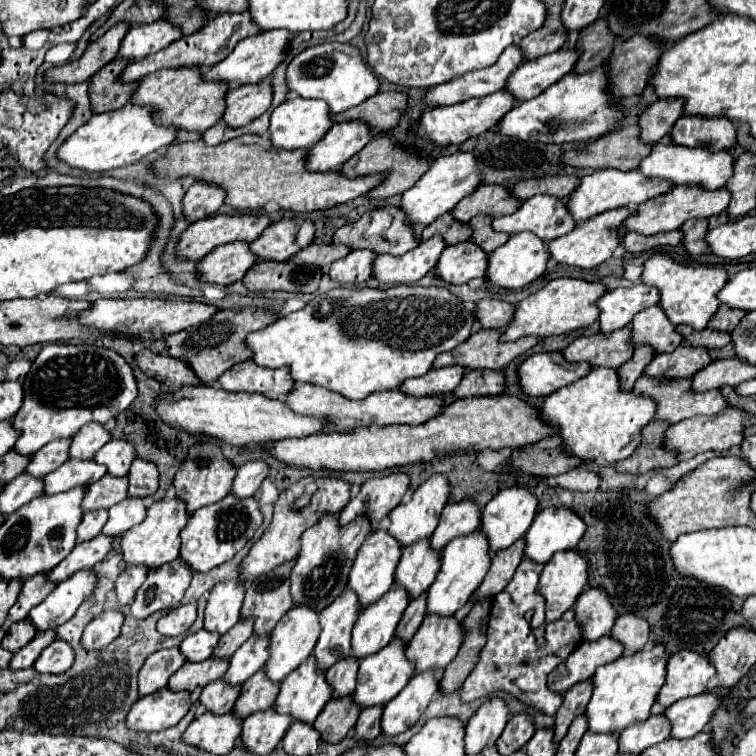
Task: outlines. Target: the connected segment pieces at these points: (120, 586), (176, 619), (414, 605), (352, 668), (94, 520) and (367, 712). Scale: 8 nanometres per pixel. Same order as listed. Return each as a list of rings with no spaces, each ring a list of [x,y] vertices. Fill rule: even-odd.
[[[133,566],[133,568],[125,568],[119,578],[115,580],[115,592],[117,592],[117,598],[121,604],[131,604],[135,600],[135,594],[137,590],[141,588],[141,584],[145,582],[147,578],[147,568],[141,568],[141,566]]]
[[[195,604],[177,606],[177,608],[169,610],[165,616],[159,618],[157,630],[163,636],[179,636],[179,634],[185,634],[191,628],[191,624],[195,622],[195,616],[197,616],[197,606]]]
[[[425,592],[421,596],[417,596],[417,600],[411,600],[399,626],[397,626],[397,632],[395,636],[403,638],[403,640],[411,640],[411,636],[417,632],[417,628],[421,626],[425,618]]]
[[[349,656],[345,660],[339,660],[337,664],[333,664],[333,668],[327,670],[327,682],[333,686],[333,696],[347,696],[353,692],[357,664],[359,660],[355,656]]]
[[[97,510],[97,512],[87,512],[79,524],[79,530],[77,530],[77,540],[79,542],[85,542],[85,540],[91,540],[95,538],[97,534],[101,534],[101,528],[105,526],[107,522],[107,510]]]
[[[363,708],[361,716],[357,720],[357,726],[353,730],[355,738],[359,740],[373,740],[375,736],[381,734],[381,708]]]

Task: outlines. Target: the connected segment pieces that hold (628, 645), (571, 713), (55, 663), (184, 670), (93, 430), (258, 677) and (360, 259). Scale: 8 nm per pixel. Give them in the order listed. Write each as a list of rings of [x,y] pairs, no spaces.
[[[633,614],[619,616],[611,630],[611,636],[615,640],[619,640],[627,652],[639,652],[647,644],[649,622],[641,620],[639,616],[633,616]]]
[[[585,680],[581,684],[575,684],[563,694],[563,704],[557,710],[557,718],[555,718],[555,740],[557,742],[567,734],[567,728],[571,726],[573,718],[585,712],[585,704],[589,704],[591,692],[593,692],[593,680]]]
[[[55,640],[39,654],[39,658],[35,660],[35,670],[43,674],[63,674],[71,668],[73,658],[73,648],[65,640]]]
[[[209,656],[203,662],[185,662],[169,680],[167,688],[171,690],[187,690],[193,692],[197,686],[203,688],[205,684],[217,680],[227,672],[229,660],[217,660],[215,656]]]
[[[85,424],[85,428],[81,428],[81,432],[77,432],[77,436],[73,436],[69,456],[89,460],[109,440],[111,440],[111,432],[105,426],[101,426],[101,424]]]
[[[261,668],[243,684],[241,696],[233,710],[237,712],[237,716],[247,718],[251,712],[259,712],[273,706],[277,692],[279,692],[279,684],[273,684],[265,676],[265,668]]]
[[[353,250],[349,256],[337,260],[329,268],[329,276],[337,282],[357,282],[363,284],[369,276],[373,276],[373,260],[377,252],[373,250]]]

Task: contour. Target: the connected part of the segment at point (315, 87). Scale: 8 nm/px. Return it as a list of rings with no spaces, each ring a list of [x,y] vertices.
[[[325,42],[313,48],[303,50],[295,56],[287,68],[287,84],[301,98],[319,98],[325,100],[333,114],[345,112],[367,98],[375,96],[379,90],[379,78],[365,64],[361,50],[351,44],[341,42]]]

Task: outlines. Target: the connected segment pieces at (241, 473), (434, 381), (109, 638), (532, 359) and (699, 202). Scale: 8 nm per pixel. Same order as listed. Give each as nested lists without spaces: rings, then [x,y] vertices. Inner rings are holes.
[[[251,460],[243,464],[237,470],[237,476],[233,482],[233,494],[239,498],[253,496],[259,490],[261,482],[267,478],[267,472],[269,472],[269,466],[263,460]]]
[[[459,364],[445,366],[445,368],[431,368],[425,376],[405,380],[405,384],[401,386],[401,392],[409,394],[409,396],[449,394],[459,386],[463,374],[465,374],[465,370]]]
[[[105,610],[85,626],[81,644],[87,650],[99,650],[111,644],[119,636],[121,626],[123,626],[123,614],[119,610]]]
[[[543,352],[543,354],[529,356],[519,366],[519,378],[521,378],[523,392],[527,396],[549,396],[557,392],[559,388],[591,372],[591,364],[585,364],[585,362],[569,364],[569,368],[557,362],[565,362],[561,352]]]
[[[697,184],[675,186],[671,192],[661,194],[657,198],[647,200],[645,204],[641,204],[637,214],[627,220],[627,230],[635,230],[635,232],[641,232],[645,236],[651,236],[651,234],[657,234],[657,232],[677,230],[689,218],[709,218],[709,216],[721,214],[723,210],[727,210],[729,202],[731,202],[731,194],[729,194],[727,188],[707,190],[707,188],[697,188]]]

